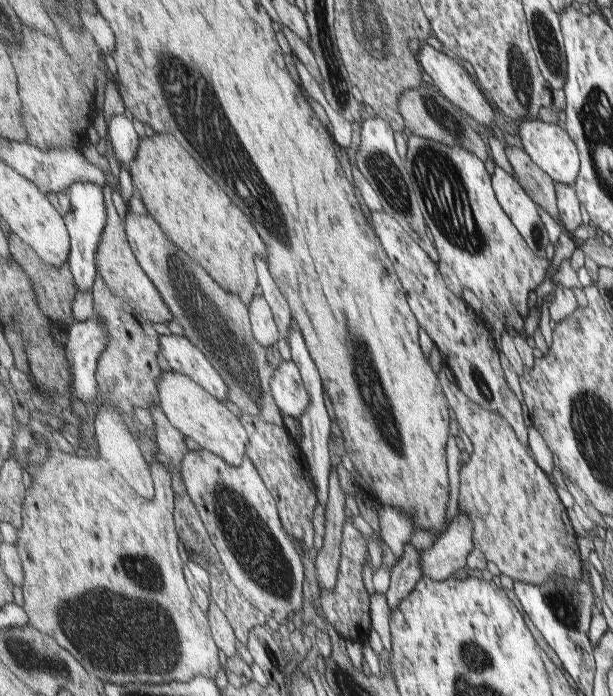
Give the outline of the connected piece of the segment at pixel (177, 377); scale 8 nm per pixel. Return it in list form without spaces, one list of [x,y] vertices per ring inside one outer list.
[[[176,371],[164,372],[158,383],[162,414],[185,437],[193,439],[199,447],[222,457],[228,464],[239,467],[247,458],[250,436],[239,417],[229,412],[217,398],[213,397],[197,381]]]

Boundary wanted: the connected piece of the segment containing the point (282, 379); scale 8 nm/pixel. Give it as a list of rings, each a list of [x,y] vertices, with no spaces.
[[[282,361],[270,379],[271,394],[282,415],[299,420],[310,402],[302,375],[294,361]]]

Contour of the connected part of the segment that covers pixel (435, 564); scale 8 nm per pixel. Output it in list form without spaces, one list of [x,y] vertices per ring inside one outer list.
[[[461,509],[455,512],[451,522],[444,526],[444,530],[437,534],[436,540],[425,550],[418,552],[418,566],[423,577],[441,581],[447,579],[449,575],[459,568],[466,566],[466,557],[473,549],[472,546],[472,523],[468,515]]]

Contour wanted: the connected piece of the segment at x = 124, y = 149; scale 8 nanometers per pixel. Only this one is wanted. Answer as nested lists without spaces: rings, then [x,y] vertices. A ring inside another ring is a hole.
[[[117,115],[110,118],[108,134],[117,158],[117,162],[124,163],[129,169],[130,163],[137,157],[140,139],[131,118]]]

